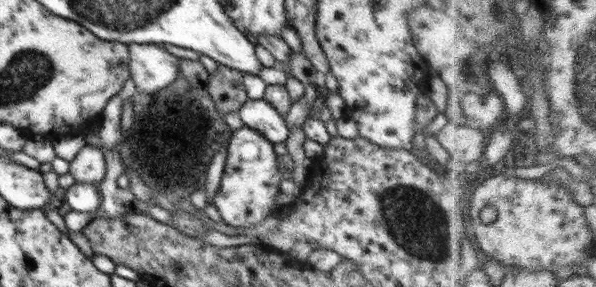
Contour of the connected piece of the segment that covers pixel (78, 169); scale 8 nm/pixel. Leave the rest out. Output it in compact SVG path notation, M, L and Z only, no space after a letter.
M86 143L70 161L69 173L76 182L99 185L106 176L104 153Z

